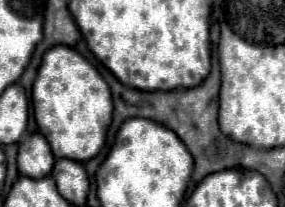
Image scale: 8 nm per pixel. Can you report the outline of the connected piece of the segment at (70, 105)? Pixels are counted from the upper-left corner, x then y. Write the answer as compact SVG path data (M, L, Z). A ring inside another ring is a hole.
M56 45L44 53L32 89L32 107L38 129L48 139L56 159L70 157L84 163L104 147L106 131L112 121L110 87L72 47Z

